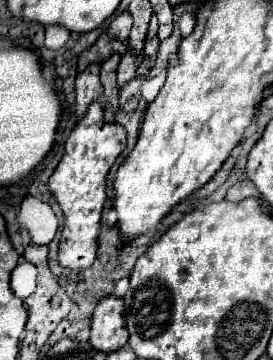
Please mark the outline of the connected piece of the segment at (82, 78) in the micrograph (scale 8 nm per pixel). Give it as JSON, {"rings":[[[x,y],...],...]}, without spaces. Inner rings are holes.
{"rings":[[[91,63],[83,73],[77,75],[75,79],[75,95],[77,95],[77,117],[81,119],[89,107],[89,103],[93,103],[95,99],[99,99],[99,95],[103,93],[101,81],[99,81],[99,71],[101,65],[99,63]]]}

